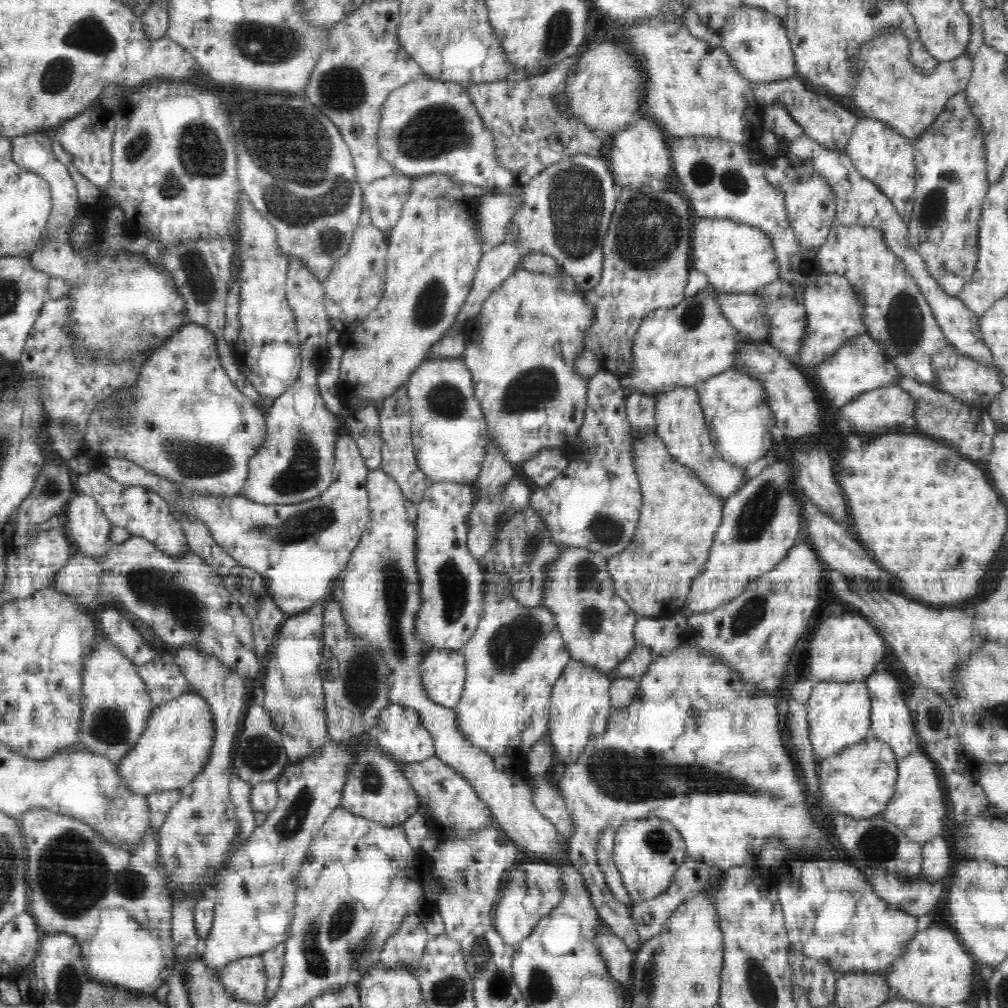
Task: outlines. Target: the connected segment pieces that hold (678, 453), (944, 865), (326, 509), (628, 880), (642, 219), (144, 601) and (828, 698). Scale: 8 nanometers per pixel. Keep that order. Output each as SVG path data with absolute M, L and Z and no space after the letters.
M674 388L654 395L655 398L655 420L657 423L657 435L664 441L664 446L668 453L672 455L674 461L678 461L692 469L696 477L700 479L710 489L715 496L720 496L724 501L740 488L746 480L744 469L734 466L728 462L715 450L715 445L711 439L710 428L707 427L707 420L704 416L702 405L700 405L699 393L695 388Z
M940 835L923 844L923 866L921 876L931 884L942 882L950 870L952 852L950 844Z
M340 436L335 442L335 461L333 466L334 477L331 485L327 488L328 490L318 498L312 498L312 500L300 502L300 504L266 506L264 504L253 502L252 500L243 497L242 494L222 499L221 497L214 497L212 495L194 493L192 490L188 490L186 487L180 485L181 494L179 495L179 498L175 499L173 504L170 505L170 514L172 514L172 517L176 518L178 522L181 522L184 517L186 517L186 519L190 519L190 521L202 521L202 523L204 523L204 527L208 527L208 531L211 532L210 535L212 535L212 539L214 539L218 545L224 547L224 550L228 552L236 562L260 573L264 577L264 583L266 583L265 592L274 599L274 603L276 603L276 607L278 607L278 609L284 611L284 614L288 614L288 616L290 616L306 611L308 608L316 604L324 603L330 598L333 586L338 581L338 578L341 572L345 569L345 566L348 564L350 555L356 548L356 545L360 542L361 536L368 524L369 495L365 484L368 472L369 468L366 466L364 457L361 455L356 441L350 436Z
M650 817L623 822L615 832L613 860L633 903L648 902L662 894L687 856L687 844L670 821Z
M645 184L636 187L624 187L620 191L620 195L617 198L615 209L603 242L603 268L602 276L600 278L600 284L592 290L584 292L584 299L592 305L596 318L592 322L592 326L588 326L586 334L584 334L583 344L586 349L590 349L595 356L600 360L602 369L609 371L610 373L616 374L619 378L626 377L630 370L633 368L634 355L632 355L632 344L634 342L634 334L638 332L638 328L641 322L646 318L652 311L659 308L668 308L680 304L684 298L684 288L688 282L688 274L691 270L691 246L692 246L692 234L694 229L692 228L692 222L688 220L689 202L686 199L686 195L680 192L672 192L672 190L666 190L663 185L660 188L656 188L656 185Z
M130 536L126 542L109 547L104 556L92 558L84 556L81 552L76 553L54 574L54 582L51 586L60 593L74 597L74 601L78 605L82 605L84 609L92 610L92 606L96 604L96 592L90 588L90 584L96 586L96 582L98 582L98 586L102 590L100 594L104 598L120 600L121 606L130 608L128 612L135 614L136 619L152 626L155 636L171 645L174 650L179 649L182 645L192 644L192 647L196 647L196 651L218 658L224 665L236 670L240 677L248 680L252 678L252 682L249 684L254 691L253 698L257 700L260 697L261 684L258 684L257 687L253 685L258 682L258 676L264 668L264 660L256 656L251 620L241 610L238 600L224 588L221 576L218 576L216 571L195 552L188 550L182 558L174 558L170 554L164 554L164 551L158 550L153 541L144 537Z
M866 681L858 682L815 682L807 702L809 739L814 756L828 758L847 746L862 742L870 735L870 693Z

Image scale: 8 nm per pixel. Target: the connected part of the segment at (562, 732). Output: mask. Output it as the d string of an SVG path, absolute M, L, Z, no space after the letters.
M571 659L555 682L551 692L550 722L547 740L557 761L570 764L580 758L588 742L604 734L612 712L608 676L580 661Z

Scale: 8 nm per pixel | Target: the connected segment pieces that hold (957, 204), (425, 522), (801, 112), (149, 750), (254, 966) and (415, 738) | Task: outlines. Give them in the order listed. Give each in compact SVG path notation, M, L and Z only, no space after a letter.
M966 93L955 94L948 99L944 112L932 122L930 129L913 140L916 166L914 186L914 208L907 222L908 241L912 248L926 261L928 273L938 281L940 288L949 295L957 295L971 282L978 262L978 226L981 219L984 198L990 188L987 177L984 135L978 119L970 110Z
M435 482L426 489L424 499L417 506L416 516L416 569L420 575L422 606L416 614L416 637L428 650L459 651L472 638L483 613L484 578L486 572L468 550L468 516L477 502L473 484Z
M798 75L774 83L751 83L751 87L756 100L762 106L769 106L774 103L784 105L794 121L804 129L803 134L808 135L808 137L828 149L844 149L848 144L853 128L859 121L858 117L840 105L836 97L814 92L814 89L809 88Z
M194 690L178 698L156 705L140 740L118 762L122 785L132 793L148 796L150 793L181 789L206 766L214 742L214 723L208 701Z
M261 956L230 962L219 973L220 983L233 999L261 1004L266 998L267 974Z
M390 704L378 716L373 737L376 743L382 747L382 750L386 754L390 754L391 758L394 758L400 764L422 762L435 756L432 735L421 722L419 714L408 706Z

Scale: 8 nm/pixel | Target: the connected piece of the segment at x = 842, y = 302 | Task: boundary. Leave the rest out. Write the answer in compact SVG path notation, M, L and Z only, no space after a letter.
M822 273L815 277L805 289L803 294L804 307L806 307L806 318L808 326L796 363L802 369L808 364L820 364L825 362L832 354L846 344L848 340L866 333L867 326L864 324L862 312L864 305L860 304L859 296L856 294L852 283L836 273Z

